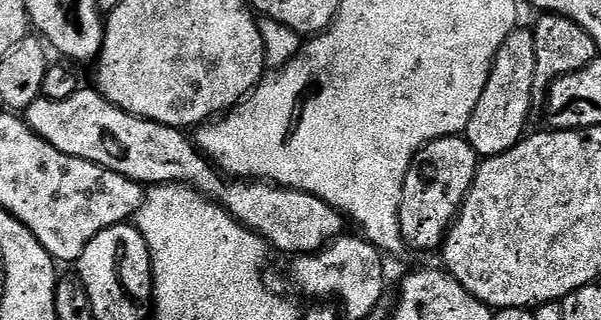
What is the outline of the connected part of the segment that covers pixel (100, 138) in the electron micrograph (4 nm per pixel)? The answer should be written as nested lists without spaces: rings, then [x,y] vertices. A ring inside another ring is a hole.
[[[79,88],[63,102],[37,98],[25,110],[24,120],[52,148],[120,172],[120,176],[133,182],[147,187],[165,186],[167,182],[191,186],[197,194],[223,206],[236,222],[259,234],[273,249],[275,246],[289,256],[318,253],[335,238],[343,237],[342,229],[348,226],[341,212],[308,192],[288,190],[261,180],[227,180],[195,143],[182,135],[185,133],[179,127],[125,114],[94,88]]]

